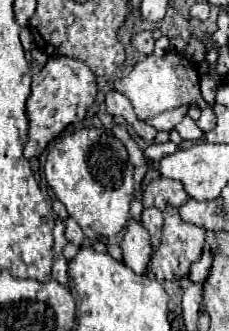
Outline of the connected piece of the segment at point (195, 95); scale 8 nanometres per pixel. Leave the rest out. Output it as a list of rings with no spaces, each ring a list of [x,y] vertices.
[[[166,53],[164,57],[148,55],[144,61],[136,63],[126,77],[118,79],[114,83],[114,89],[130,99],[136,117],[142,121],[148,121],[180,105],[196,105],[200,109],[206,107],[200,95],[200,79],[198,79],[196,65],[178,53]]]

